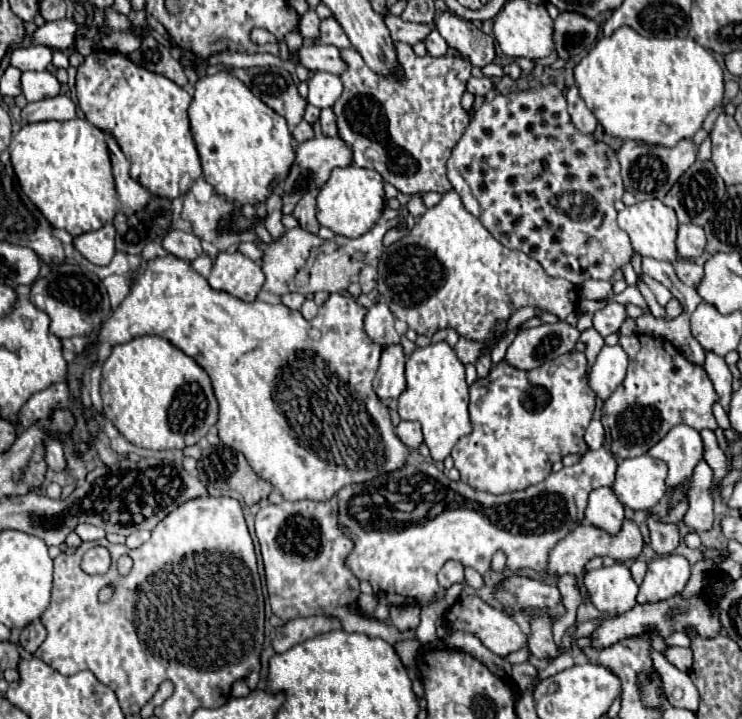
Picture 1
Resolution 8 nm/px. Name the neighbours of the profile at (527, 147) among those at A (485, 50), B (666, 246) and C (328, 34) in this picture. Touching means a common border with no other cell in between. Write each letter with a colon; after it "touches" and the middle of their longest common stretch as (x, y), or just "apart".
A: apart
B: touches (624, 232)
C: apart

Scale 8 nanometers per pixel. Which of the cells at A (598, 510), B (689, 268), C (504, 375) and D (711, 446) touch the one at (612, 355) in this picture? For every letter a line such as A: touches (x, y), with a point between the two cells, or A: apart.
A: apart
B: apart
C: touches (590, 386)
D: apart

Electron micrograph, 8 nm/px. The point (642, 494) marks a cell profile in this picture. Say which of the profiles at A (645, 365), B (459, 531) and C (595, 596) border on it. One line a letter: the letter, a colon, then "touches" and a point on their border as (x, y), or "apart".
A: touches (633, 456)
B: touches (615, 473)
C: apart

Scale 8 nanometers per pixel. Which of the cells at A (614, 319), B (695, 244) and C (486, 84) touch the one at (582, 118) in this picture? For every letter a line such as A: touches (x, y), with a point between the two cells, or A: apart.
A: apart
B: apart
C: apart

